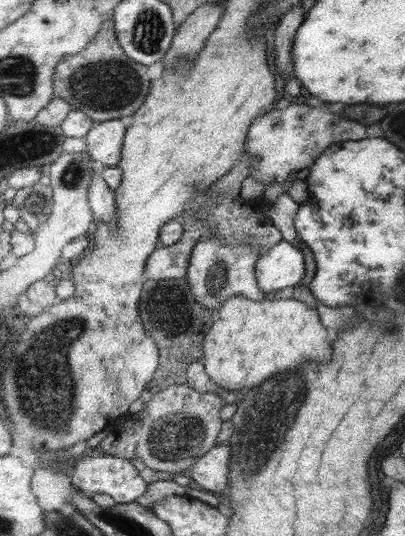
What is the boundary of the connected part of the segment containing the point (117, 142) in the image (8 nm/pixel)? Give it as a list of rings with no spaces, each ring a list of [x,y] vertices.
[[[121,120],[94,123],[86,134],[87,153],[103,167],[118,166],[123,159],[127,127]]]

